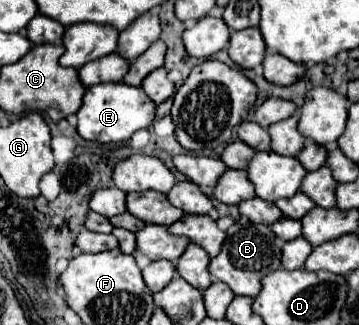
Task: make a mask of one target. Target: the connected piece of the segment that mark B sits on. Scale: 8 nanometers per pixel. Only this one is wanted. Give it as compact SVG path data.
M240 218L236 224L230 226L226 232L226 240L222 244L222 250L216 258L210 260L208 272L214 280L220 280L230 286L230 290L238 296L250 296L254 298L260 292L260 280L274 270L280 270L280 252L282 252L282 240L276 240L272 236L268 226L252 224L250 220Z

